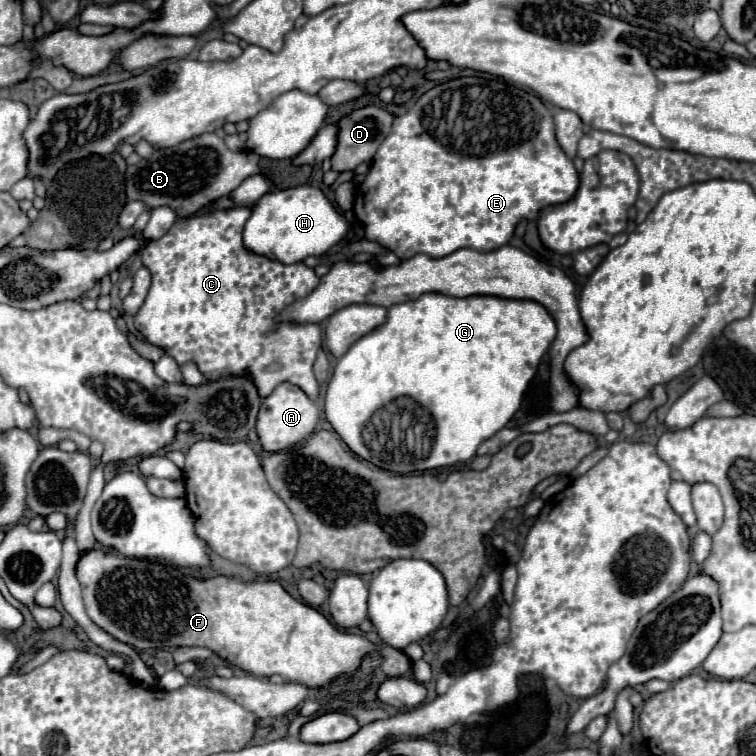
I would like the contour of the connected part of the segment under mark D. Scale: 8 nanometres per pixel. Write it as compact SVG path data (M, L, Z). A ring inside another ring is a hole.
M364 106L364 108L354 110L352 114L340 118L338 120L338 144L336 144L336 152L330 160L332 170L336 170L336 172L354 170L358 164L372 160L374 152L378 150L382 140L388 136L392 120L394 120L394 116L380 106Z

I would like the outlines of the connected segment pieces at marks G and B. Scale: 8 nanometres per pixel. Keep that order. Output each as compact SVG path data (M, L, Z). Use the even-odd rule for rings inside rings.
M436 292L418 300L396 304L382 326L362 336L336 364L326 390L326 418L348 448L360 458L396 472L424 472L430 468L468 462L480 442L506 426L522 404L522 394L556 336L554 318L534 300L508 300L496 296L452 298ZM392 400L402 400L400 412L400 460L380 460L370 452L362 430L370 416Z
M202 134L182 142L176 148L154 150L150 158L140 160L126 170L126 194L130 200L142 200L148 208L170 206L176 210L178 218L192 216L202 206L226 196L238 184L258 174L260 156L250 150L232 152L224 140L216 134Z

